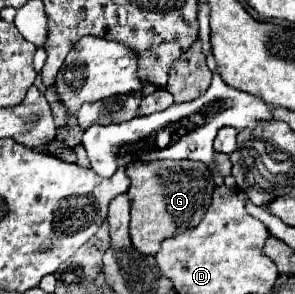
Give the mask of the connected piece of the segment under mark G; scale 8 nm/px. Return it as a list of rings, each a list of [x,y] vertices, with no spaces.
[[[137,160],[127,166],[127,176],[131,180],[127,190],[131,200],[131,240],[141,254],[155,254],[165,238],[195,228],[203,220],[215,190],[211,170],[193,160]]]

